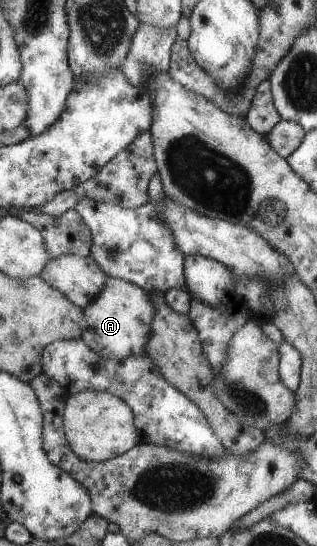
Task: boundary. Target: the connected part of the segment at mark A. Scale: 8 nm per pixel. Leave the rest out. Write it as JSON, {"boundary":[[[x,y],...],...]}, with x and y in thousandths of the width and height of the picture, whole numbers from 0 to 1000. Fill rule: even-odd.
{"boundary":[[[338,507],[312,538],[256,568],[249,619],[315,656],[382,661],[407,648],[454,648],[483,560],[467,538],[407,516]]]}

